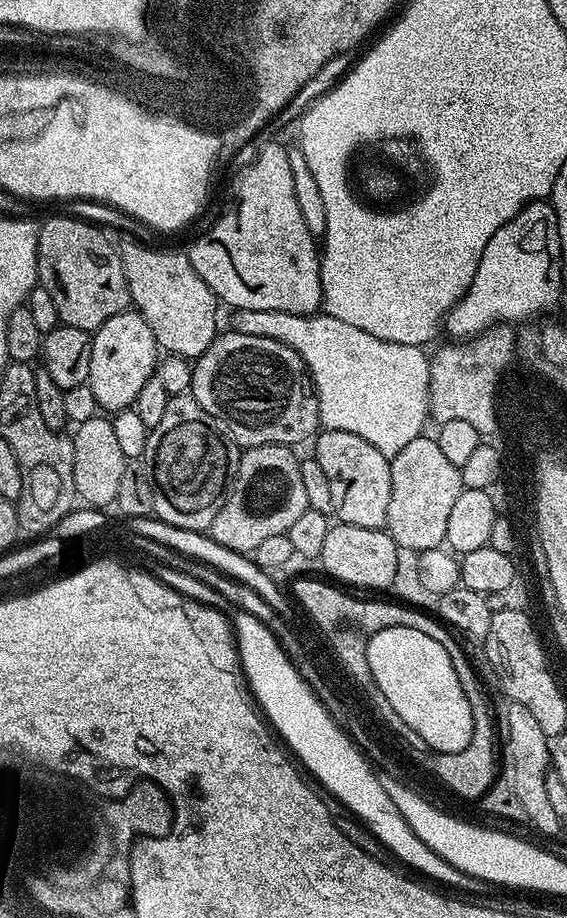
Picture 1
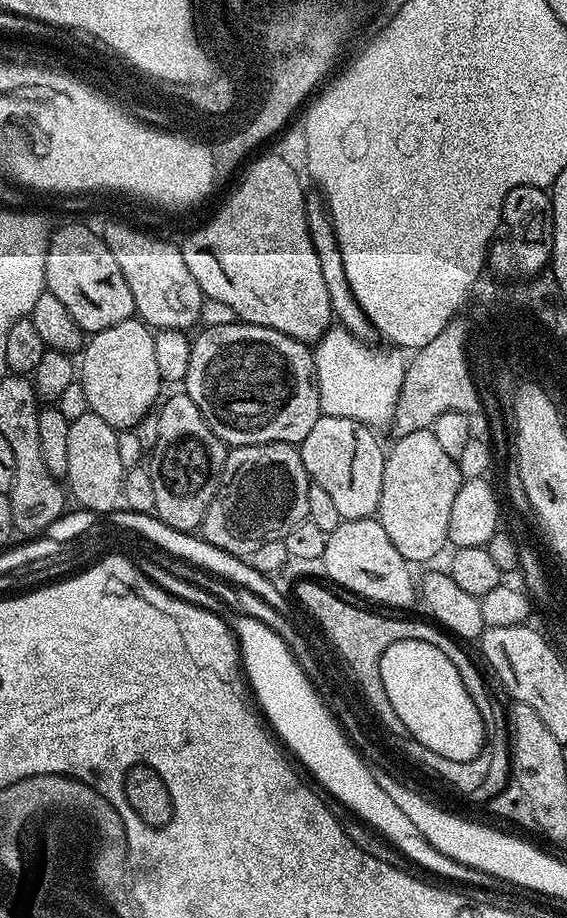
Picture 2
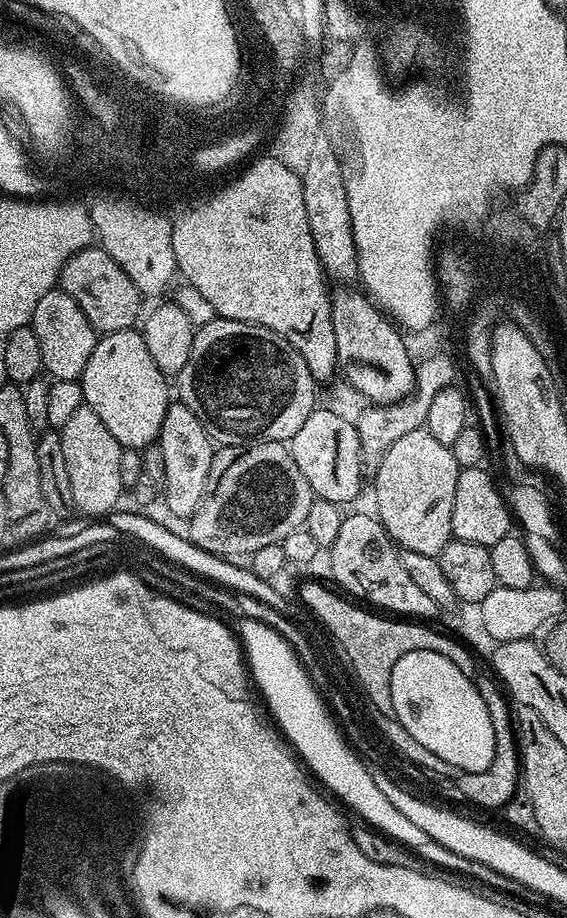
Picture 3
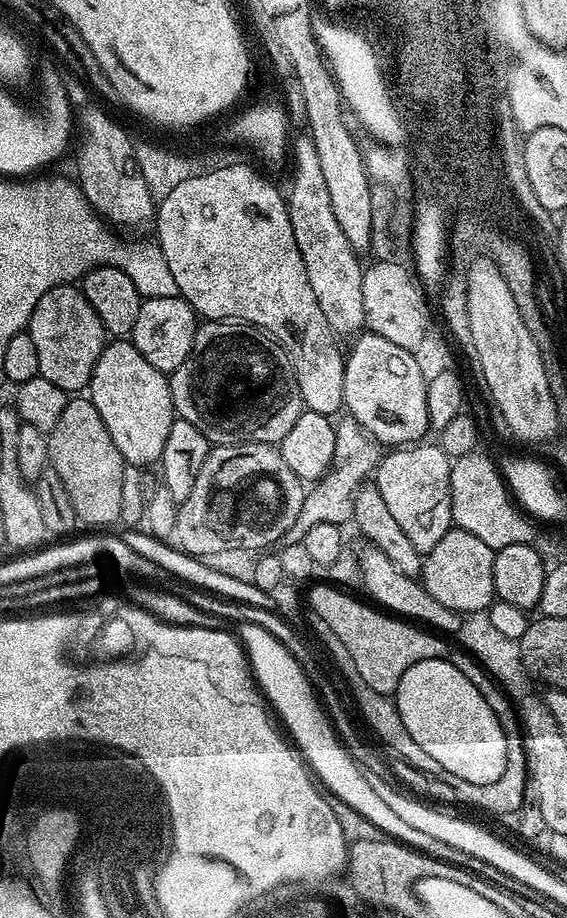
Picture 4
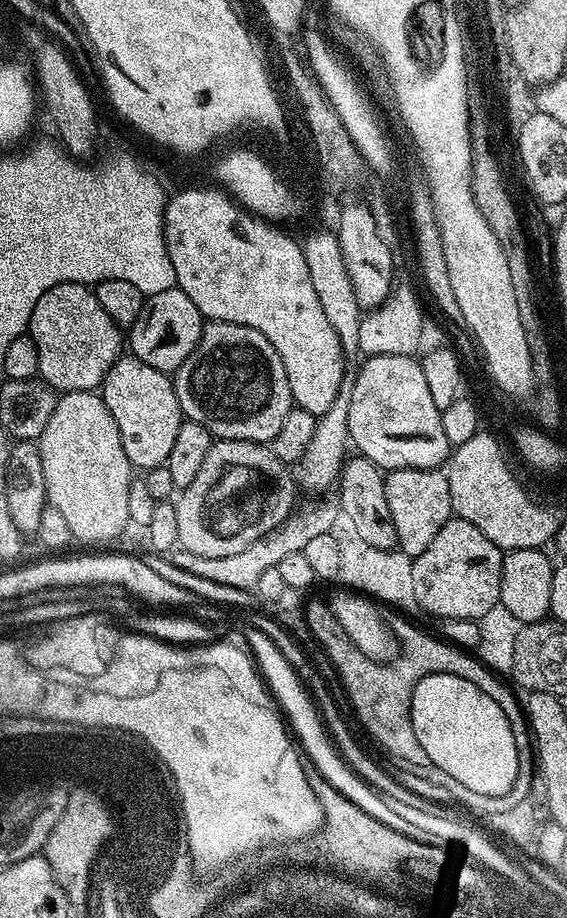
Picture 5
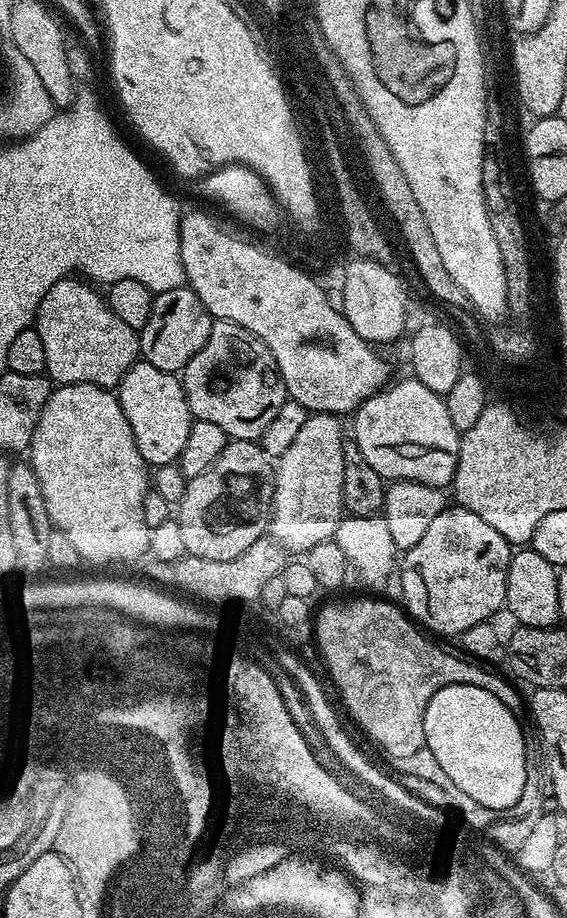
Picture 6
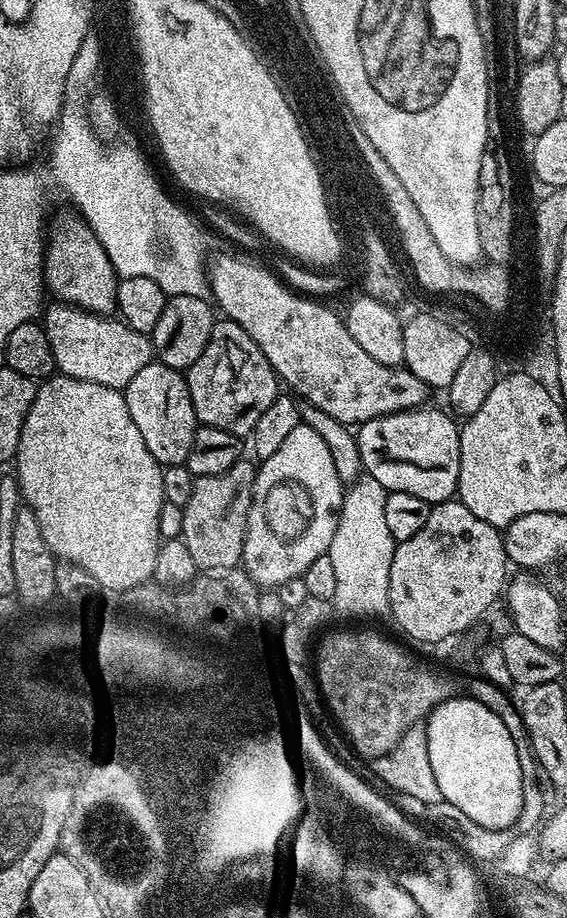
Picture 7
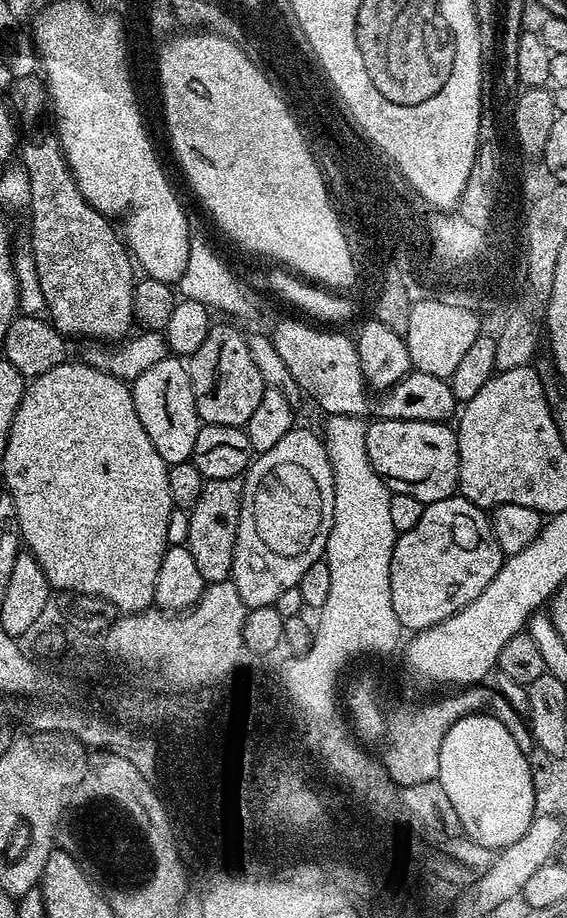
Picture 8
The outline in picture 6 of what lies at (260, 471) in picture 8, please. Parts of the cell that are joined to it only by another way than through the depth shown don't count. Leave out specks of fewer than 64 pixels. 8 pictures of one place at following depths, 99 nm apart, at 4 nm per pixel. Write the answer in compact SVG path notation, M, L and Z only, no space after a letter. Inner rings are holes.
M335 413L310 414L289 449L277 459L268 532L271 539L290 554L307 554L318 543L333 539L343 519L341 488L345 439L339 420Z

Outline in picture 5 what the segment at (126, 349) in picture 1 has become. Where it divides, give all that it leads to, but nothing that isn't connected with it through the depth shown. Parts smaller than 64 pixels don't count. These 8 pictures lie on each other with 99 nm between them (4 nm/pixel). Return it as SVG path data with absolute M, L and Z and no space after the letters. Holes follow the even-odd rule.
M124 354L106 374L102 395L110 414L114 414L114 422L118 422L118 434L122 434L122 450L126 450L126 458L132 463L133 469L147 470L167 465L170 450L174 447L182 423L173 377L167 372L154 370L154 366L146 366L146 362L142 362L137 356Z

